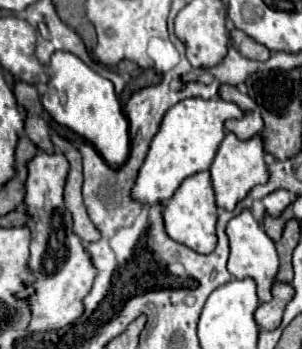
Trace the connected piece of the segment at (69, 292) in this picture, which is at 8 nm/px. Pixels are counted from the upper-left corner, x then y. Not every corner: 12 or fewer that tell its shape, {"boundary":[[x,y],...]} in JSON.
{"boundary":[[68,160],[28,162],[28,332],[82,314],[94,266],[64,210]]}

